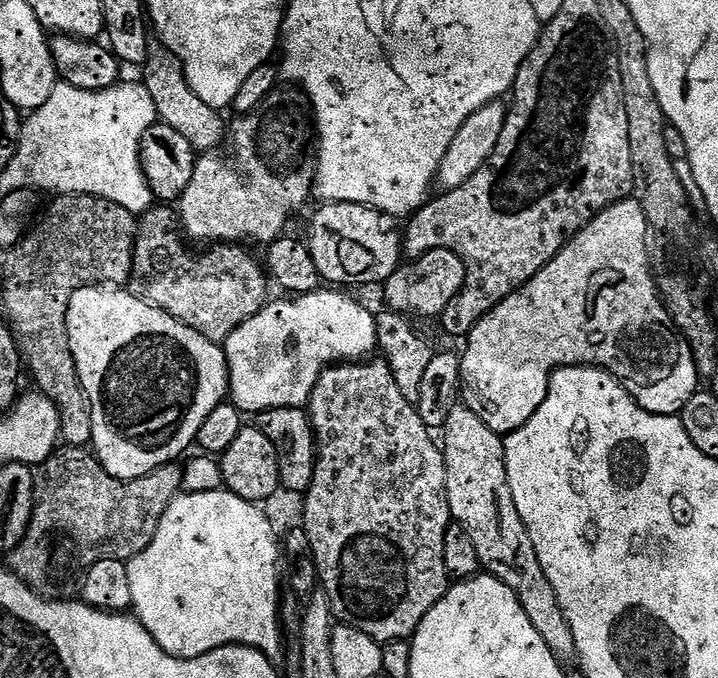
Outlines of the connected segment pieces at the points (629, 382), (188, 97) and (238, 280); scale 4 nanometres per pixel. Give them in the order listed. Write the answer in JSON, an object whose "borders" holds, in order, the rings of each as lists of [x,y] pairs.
{"borders":[[[[635,198],[618,202],[594,216],[592,221],[546,267],[538,270],[538,274],[534,278],[530,278],[530,282],[526,282],[517,292],[510,294],[510,298],[506,298],[498,307],[490,310],[490,314],[482,317],[474,326],[471,334],[467,336],[465,344],[468,345],[465,346],[464,352],[462,351],[460,356],[460,383],[462,385],[463,403],[490,430],[499,434],[513,432],[521,428],[526,422],[530,422],[530,418],[538,410],[538,406],[542,406],[542,402],[546,402],[550,378],[553,372],[557,372],[560,368],[579,368],[581,366],[603,368],[605,372],[610,372],[613,378],[618,380],[623,388],[635,398],[638,406],[642,406],[650,414],[658,414],[659,416],[680,416],[683,408],[697,393],[701,387],[700,383],[702,383],[701,374],[696,368],[696,359],[692,353],[692,347],[689,346],[688,339],[681,334],[675,321],[672,320],[672,315],[668,312],[668,308],[660,296],[660,290],[656,286],[656,278],[652,271],[650,259],[648,219],[642,210],[640,201]]],[[[159,42],[153,43],[149,47],[146,62],[142,65],[142,72],[142,83],[146,90],[150,90],[150,98],[154,98],[159,123],[170,126],[170,130],[178,130],[178,134],[182,134],[182,138],[186,138],[186,142],[190,142],[190,146],[200,154],[219,149],[216,147],[223,140],[225,143],[226,120],[224,124],[223,118],[220,117],[223,115],[217,109],[206,106],[206,102],[202,102],[202,98],[198,98],[198,94],[190,90],[184,80],[182,62],[178,62],[178,58],[169,48]]],[[[153,206],[139,217],[130,290],[147,304],[153,304],[155,308],[162,309],[178,322],[204,333],[204,337],[212,343],[223,345],[235,328],[242,326],[242,322],[254,318],[254,314],[261,312],[265,304],[269,303],[269,277],[265,269],[261,265],[259,268],[255,258],[244,249],[247,247],[237,246],[232,242],[216,242],[203,250],[196,250],[200,252],[191,252],[182,235],[179,215],[168,208],[171,207]]]]}

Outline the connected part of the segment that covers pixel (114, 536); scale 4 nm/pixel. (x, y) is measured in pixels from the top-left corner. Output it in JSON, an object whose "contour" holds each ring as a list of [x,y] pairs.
{"contour":[[[57,447],[49,460],[45,460],[34,472],[34,506],[30,526],[24,540],[7,553],[6,564],[23,584],[28,585],[41,596],[56,598],[60,588],[68,584],[68,576],[83,574],[94,562],[114,558],[129,561],[142,554],[162,522],[162,514],[175,496],[181,495],[184,486],[184,469],[179,463],[163,464],[158,470],[133,480],[119,480],[111,476],[88,448]]]}

